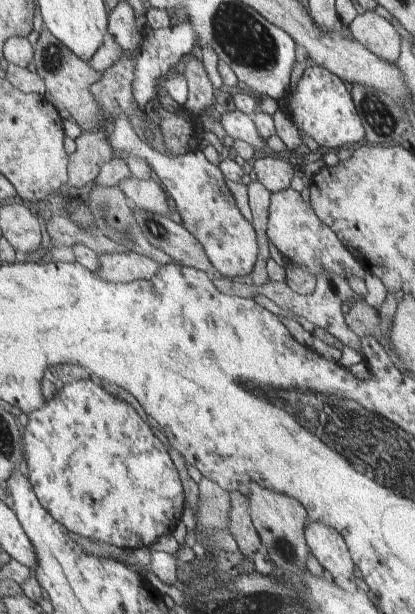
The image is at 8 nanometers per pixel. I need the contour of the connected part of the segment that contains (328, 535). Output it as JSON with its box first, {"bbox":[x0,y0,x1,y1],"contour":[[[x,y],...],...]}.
{"bbox":[306,517,354,580],"contour":[[[311,517],[306,527],[306,538],[313,555],[329,575],[334,579],[353,580],[354,562],[345,538],[337,529]]]}

